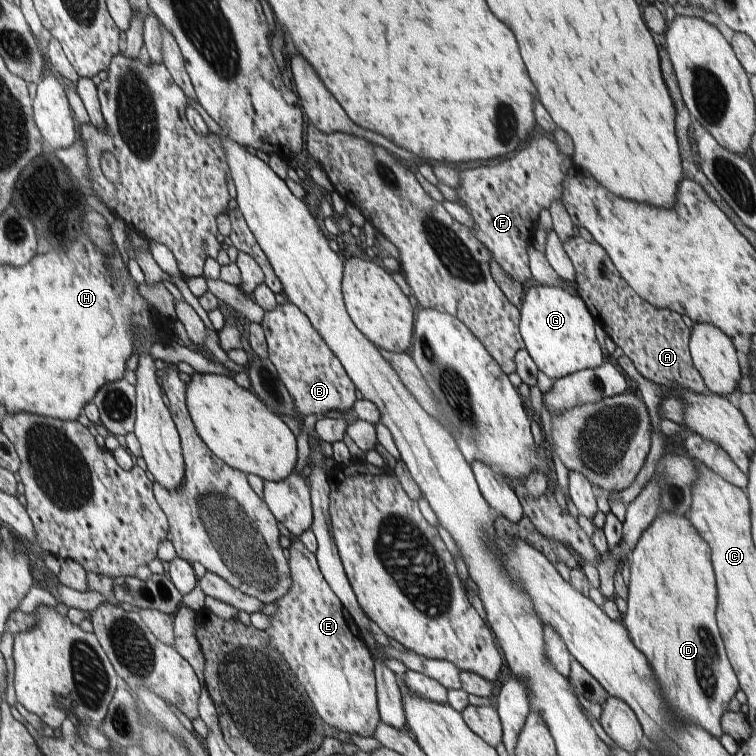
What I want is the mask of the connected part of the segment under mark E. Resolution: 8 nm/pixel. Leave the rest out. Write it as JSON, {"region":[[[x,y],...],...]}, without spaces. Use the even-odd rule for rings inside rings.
{"region":[[[300,540],[292,542],[289,550],[292,586],[277,599],[277,611],[269,616],[270,625],[265,631],[270,637],[270,646],[280,652],[296,674],[320,718],[348,735],[372,737],[380,725],[377,684],[374,684],[374,662],[360,628],[326,583],[317,556]]]}

